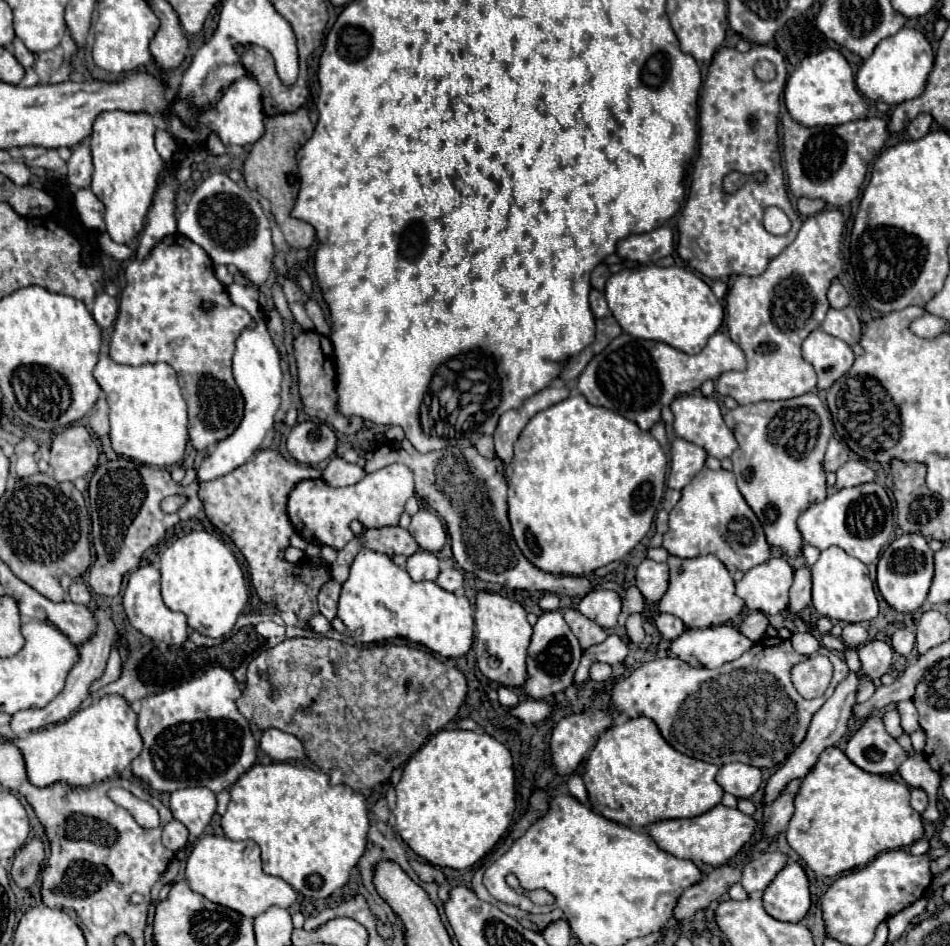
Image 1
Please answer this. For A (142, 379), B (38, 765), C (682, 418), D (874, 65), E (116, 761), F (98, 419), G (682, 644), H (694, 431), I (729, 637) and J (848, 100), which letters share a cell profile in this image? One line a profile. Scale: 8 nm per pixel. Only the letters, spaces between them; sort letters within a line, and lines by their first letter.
A
B E
C H
D
F
G I
J

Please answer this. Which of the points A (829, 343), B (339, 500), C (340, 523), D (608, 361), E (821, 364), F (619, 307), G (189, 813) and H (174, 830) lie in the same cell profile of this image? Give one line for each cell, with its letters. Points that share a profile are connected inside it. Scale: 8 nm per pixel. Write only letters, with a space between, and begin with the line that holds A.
A E
B C
D
F
G
H

